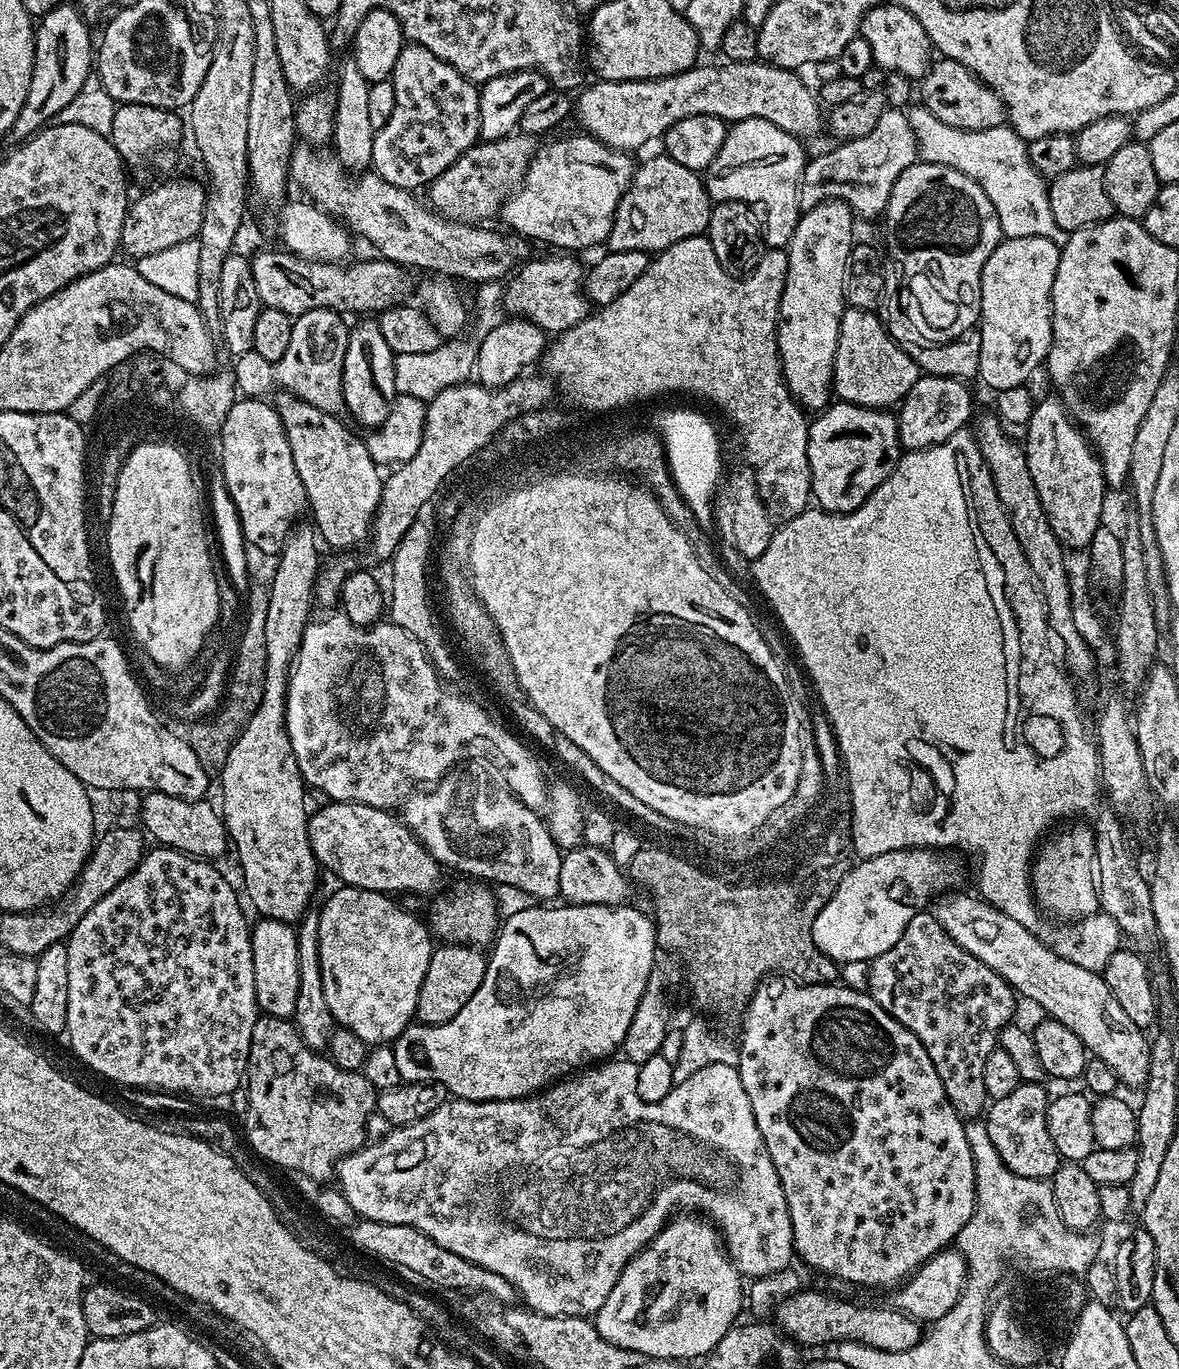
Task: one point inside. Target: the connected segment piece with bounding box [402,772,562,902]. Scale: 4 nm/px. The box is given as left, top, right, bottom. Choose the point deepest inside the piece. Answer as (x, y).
(485, 831)

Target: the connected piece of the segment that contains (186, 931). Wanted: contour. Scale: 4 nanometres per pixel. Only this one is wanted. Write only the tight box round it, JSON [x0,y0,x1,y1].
[66,846,258,1098]

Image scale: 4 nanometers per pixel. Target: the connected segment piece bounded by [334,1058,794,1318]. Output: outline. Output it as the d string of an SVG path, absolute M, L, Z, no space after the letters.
M627 1058L616 1059L577 1071L563 1082L557 1082L523 1100L450 1098L438 1106L434 1114L426 1114L426 1118L402 1128L392 1128L389 1136L382 1137L377 1144L369 1143L345 1156L334 1168L335 1179L340 1179L339 1190L350 1202L357 1217L398 1226L414 1226L422 1230L426 1238L450 1250L450 1254L458 1254L458 1258L466 1258L466 1262L474 1262L494 1274L502 1274L502 1278L516 1288L519 1299L524 1299L523 1303L531 1311L540 1312L543 1316L595 1317L610 1290L614 1290L622 1270L626 1270L631 1260L648 1247L669 1220L683 1212L692 1214L699 1210L715 1224L724 1242L724 1251L728 1253L732 1265L740 1271L741 1277L755 1278L785 1271L791 1265L788 1263L794 1260L790 1210L786 1206L786 1194L782 1190L778 1170L774 1170L766 1142L762 1142L762 1130L758 1130L758 1122L754 1122L754 1110L750 1110L750 1098L746 1098L746 1086L742 1086L739 1067L735 1064L703 1067L686 1082L674 1085L662 1102L651 1104L642 1102L642 1098L636 1096L638 1065Z

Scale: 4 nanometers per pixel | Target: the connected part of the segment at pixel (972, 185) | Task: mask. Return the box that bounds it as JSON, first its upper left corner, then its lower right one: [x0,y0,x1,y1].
[882,162,1002,340]

